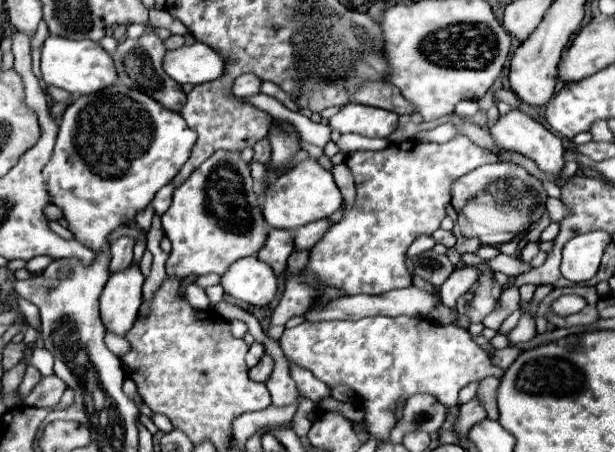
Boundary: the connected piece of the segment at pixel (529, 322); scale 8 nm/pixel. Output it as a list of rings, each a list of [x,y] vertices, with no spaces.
[[[524,313],[517,326],[509,333],[508,339],[511,343],[523,343],[530,341],[536,336],[535,318],[530,313]]]

